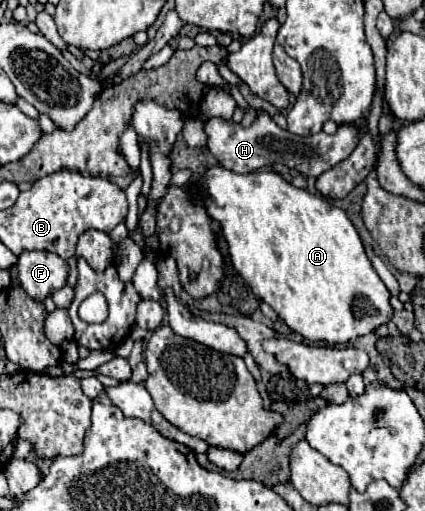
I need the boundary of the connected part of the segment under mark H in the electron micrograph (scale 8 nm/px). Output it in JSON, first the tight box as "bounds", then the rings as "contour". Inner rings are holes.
{"bounds":[205,111,361,177],"contour":[[[259,111],[259,117],[247,129],[235,121],[211,117],[205,121],[205,135],[209,139],[207,147],[217,157],[219,165],[233,173],[253,173],[263,165],[283,163],[291,169],[297,169],[305,177],[309,175],[319,177],[321,173],[325,173],[327,169],[335,167],[337,163],[345,161],[351,155],[351,151],[359,145],[361,127],[357,123],[351,123],[351,125],[339,125],[333,135],[319,131],[309,137],[299,137],[277,127],[265,111]]]}

